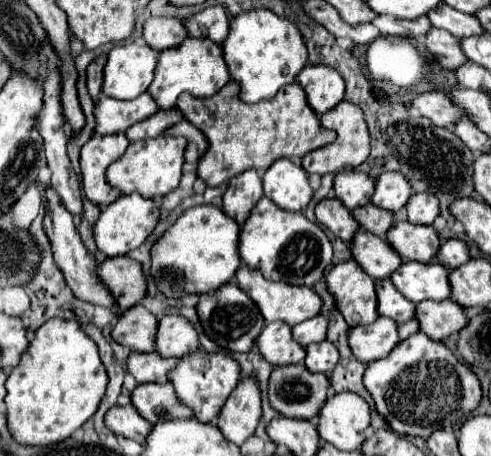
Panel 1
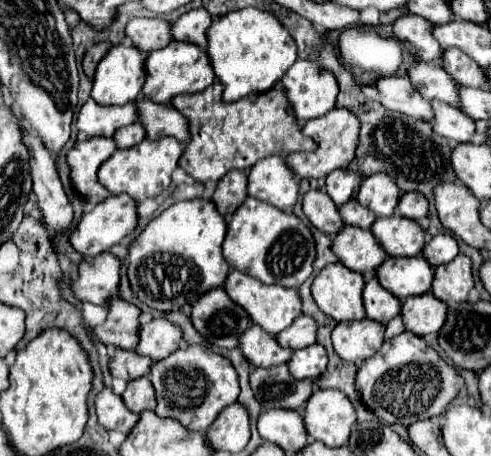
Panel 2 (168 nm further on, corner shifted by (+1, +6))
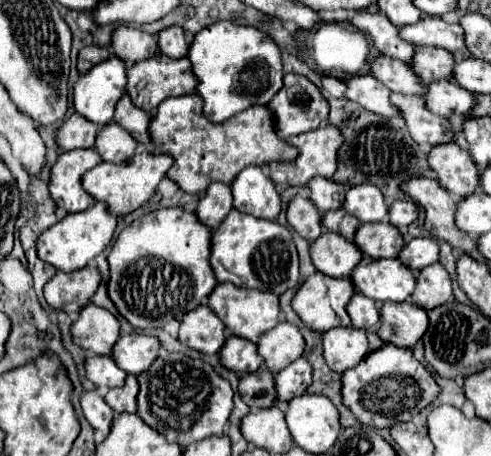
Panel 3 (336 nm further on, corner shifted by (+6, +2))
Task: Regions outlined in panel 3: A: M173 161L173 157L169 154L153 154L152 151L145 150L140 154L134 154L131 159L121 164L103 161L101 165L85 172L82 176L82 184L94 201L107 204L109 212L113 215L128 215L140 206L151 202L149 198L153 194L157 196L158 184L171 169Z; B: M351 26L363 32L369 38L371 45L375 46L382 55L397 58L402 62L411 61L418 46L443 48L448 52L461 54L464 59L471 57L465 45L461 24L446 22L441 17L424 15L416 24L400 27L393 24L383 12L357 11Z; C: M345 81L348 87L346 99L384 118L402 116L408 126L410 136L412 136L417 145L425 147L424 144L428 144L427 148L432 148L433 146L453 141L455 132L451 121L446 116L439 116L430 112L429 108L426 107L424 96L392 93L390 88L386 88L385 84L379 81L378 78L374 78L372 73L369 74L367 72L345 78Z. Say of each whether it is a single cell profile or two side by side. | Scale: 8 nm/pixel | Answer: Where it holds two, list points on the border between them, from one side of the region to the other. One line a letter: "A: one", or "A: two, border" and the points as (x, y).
A: one
B: two, border (400, 27), (398, 31), (400, 37), (416, 46)
C: two, border (391, 92), (389, 100), (402, 115)

